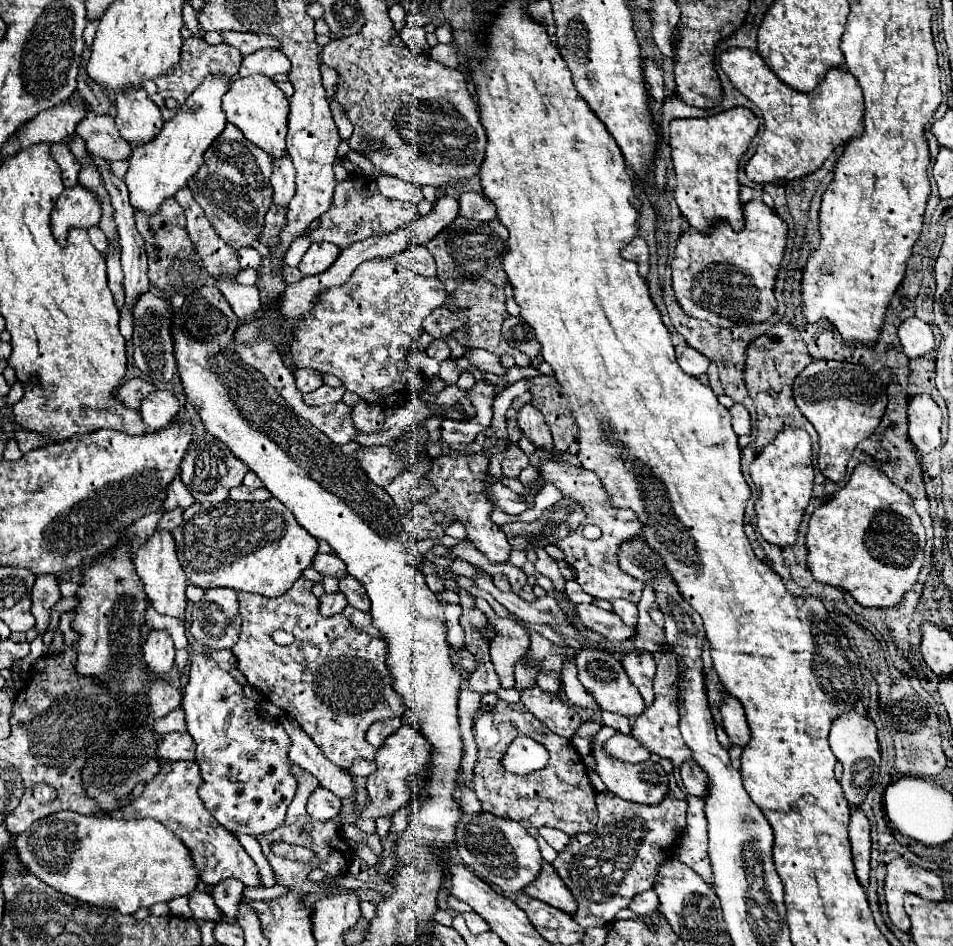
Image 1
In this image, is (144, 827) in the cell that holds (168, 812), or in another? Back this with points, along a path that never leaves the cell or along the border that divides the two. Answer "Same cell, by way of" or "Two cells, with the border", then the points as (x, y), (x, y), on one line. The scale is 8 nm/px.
Two cells, with the border (111, 815), (118, 819), (152, 818), (164, 824), (189, 848), (196, 864), (196, 869), (200, 872), (200, 879)

